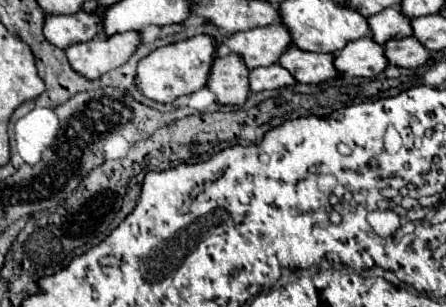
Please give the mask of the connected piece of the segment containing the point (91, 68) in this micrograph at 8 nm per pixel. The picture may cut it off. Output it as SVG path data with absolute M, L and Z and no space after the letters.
M120 33L110 39L102 35L66 49L70 67L86 79L100 79L104 73L124 65L140 43L140 33Z

